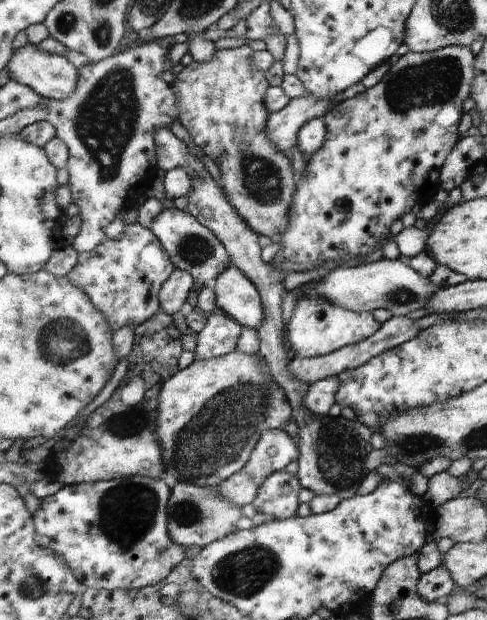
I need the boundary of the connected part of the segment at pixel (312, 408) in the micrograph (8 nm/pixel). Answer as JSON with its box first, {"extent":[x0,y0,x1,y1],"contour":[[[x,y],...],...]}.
{"extent":[303,376,339,416],"contour":[[[336,376],[323,378],[309,384],[307,393],[303,395],[305,409],[312,414],[328,416],[329,409],[336,403],[335,395],[337,395],[337,389],[339,389],[339,383],[337,383]]]}

